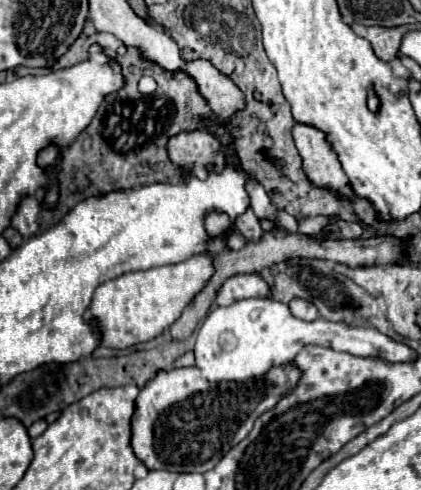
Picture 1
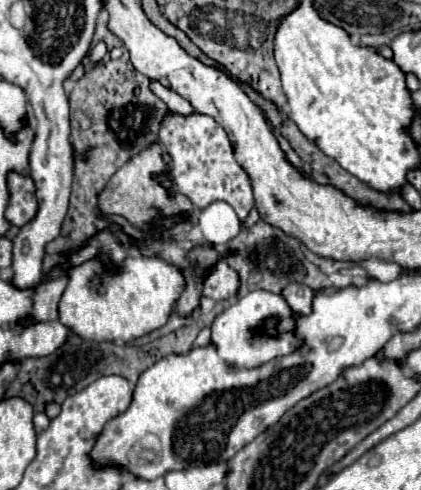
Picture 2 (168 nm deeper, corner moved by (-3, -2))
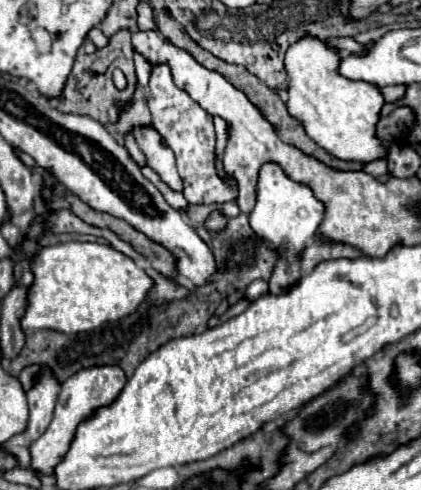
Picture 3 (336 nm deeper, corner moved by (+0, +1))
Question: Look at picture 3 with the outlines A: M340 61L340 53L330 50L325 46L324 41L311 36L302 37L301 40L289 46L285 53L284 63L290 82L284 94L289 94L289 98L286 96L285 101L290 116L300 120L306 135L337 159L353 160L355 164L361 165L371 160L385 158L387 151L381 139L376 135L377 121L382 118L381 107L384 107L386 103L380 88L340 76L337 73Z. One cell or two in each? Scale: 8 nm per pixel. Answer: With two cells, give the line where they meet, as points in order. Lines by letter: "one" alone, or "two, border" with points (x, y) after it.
A: one

